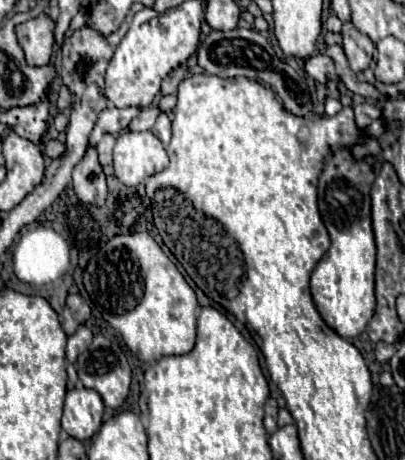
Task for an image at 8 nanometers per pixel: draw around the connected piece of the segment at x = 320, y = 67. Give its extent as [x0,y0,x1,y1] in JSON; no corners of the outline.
[305,54,335,84]

